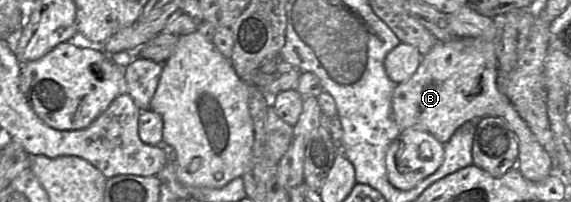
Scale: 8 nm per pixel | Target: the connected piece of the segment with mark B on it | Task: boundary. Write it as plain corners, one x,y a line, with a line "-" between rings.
462,37
447,43
436,42
429,53
422,57
412,77
395,86
391,111
401,131
424,131
442,144
446,144
454,132
468,121
476,121
486,116
501,117
518,139
516,167
526,179
533,182
542,181
550,175
553,168
553,157
538,143
527,124
501,92
493,41

